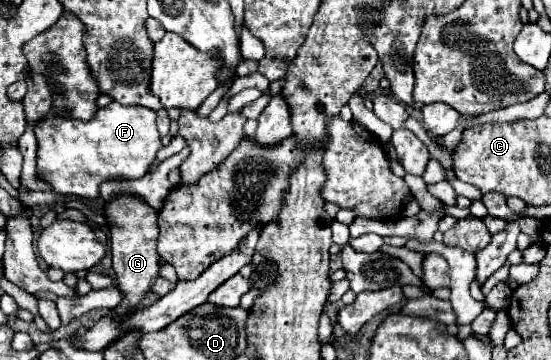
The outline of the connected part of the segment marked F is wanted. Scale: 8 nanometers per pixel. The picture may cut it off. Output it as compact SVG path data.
M110 103L96 113L92 123L80 123L76 119L46 117L36 125L38 139L38 175L52 185L52 191L64 195L76 195L80 199L98 199L98 187L112 179L140 179L146 175L150 163L160 151L160 135L156 131L156 113L146 107L124 107L120 103Z

